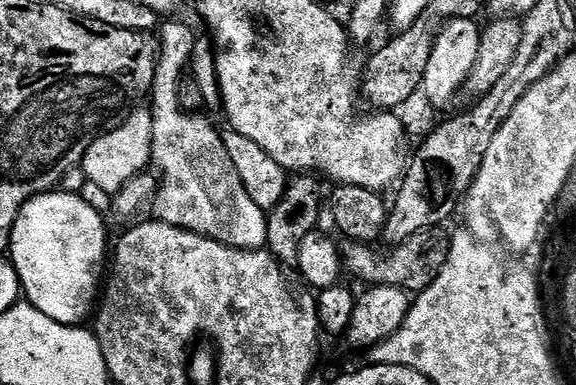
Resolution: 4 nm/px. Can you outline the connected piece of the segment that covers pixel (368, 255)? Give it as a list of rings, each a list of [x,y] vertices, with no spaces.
[[[444,227],[440,228],[428,228],[427,230],[423,230],[419,234],[411,234],[411,238],[407,238],[406,240],[394,243],[392,246],[389,246],[389,249],[385,248],[377,248],[381,246],[374,246],[373,244],[359,244],[356,242],[345,242],[340,245],[341,249],[341,258],[344,264],[344,267],[353,274],[354,278],[357,280],[362,280],[363,283],[365,283],[365,286],[384,286],[387,288],[403,288],[406,292],[410,294],[418,294],[420,292],[423,292],[427,290],[429,286],[433,282],[436,281],[436,278],[441,270],[443,270],[444,263],[448,260],[448,252],[450,248],[450,233],[445,233],[446,229]]]

